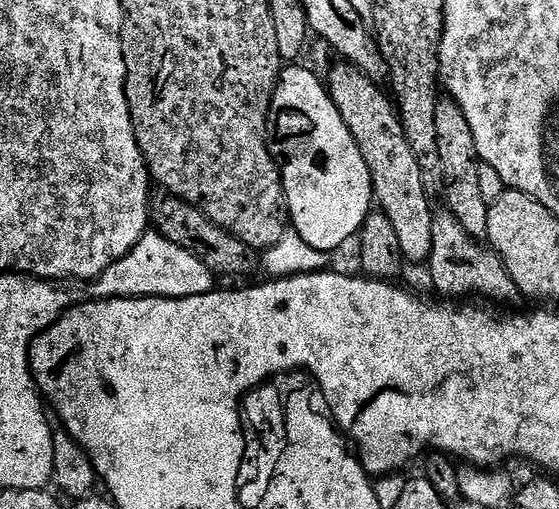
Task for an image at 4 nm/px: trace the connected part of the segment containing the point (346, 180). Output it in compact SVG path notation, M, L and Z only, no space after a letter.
M301 63L290 64L288 67L282 68L281 76L277 79L277 86L273 92L273 102L269 108L269 150L271 155L277 159L277 166L281 169L281 182L285 188L285 208L288 220L291 222L292 232L300 235L311 247L315 247L315 251L332 254L333 249L347 244L352 237L354 240L360 234L363 223L374 208L375 198L371 183L371 171L367 171L367 163L363 163L363 155L359 155L359 147L355 143L355 139L351 139L351 131L347 131L347 123L343 123L343 115L339 115L335 103L329 98L326 82L322 78L320 81L311 70L304 69L303 66L304 64Z

